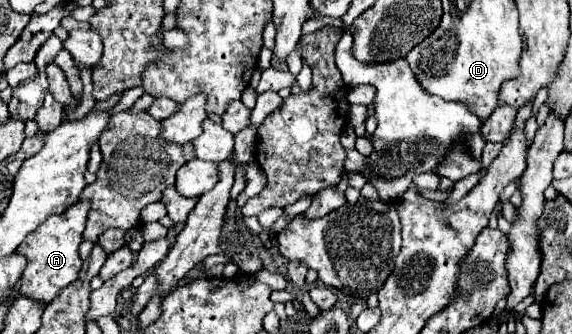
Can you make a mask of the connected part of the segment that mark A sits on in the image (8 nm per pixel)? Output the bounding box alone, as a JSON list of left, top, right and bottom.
[17,202,89,304]

